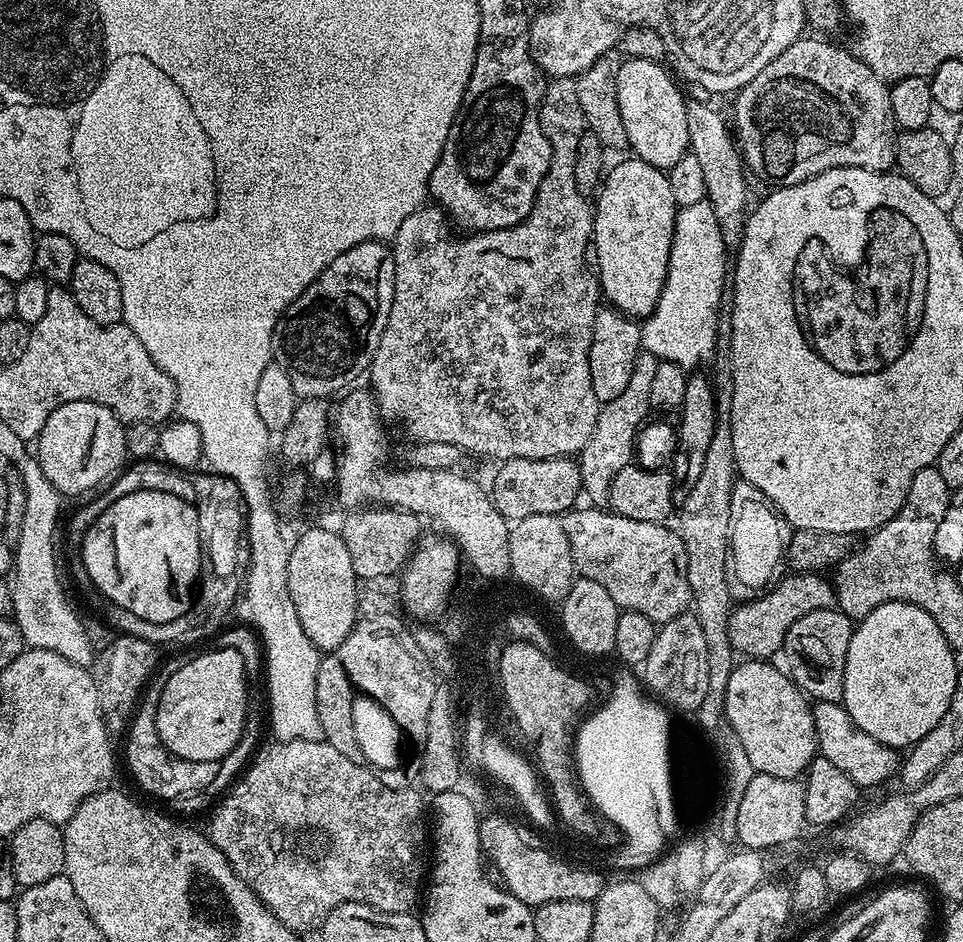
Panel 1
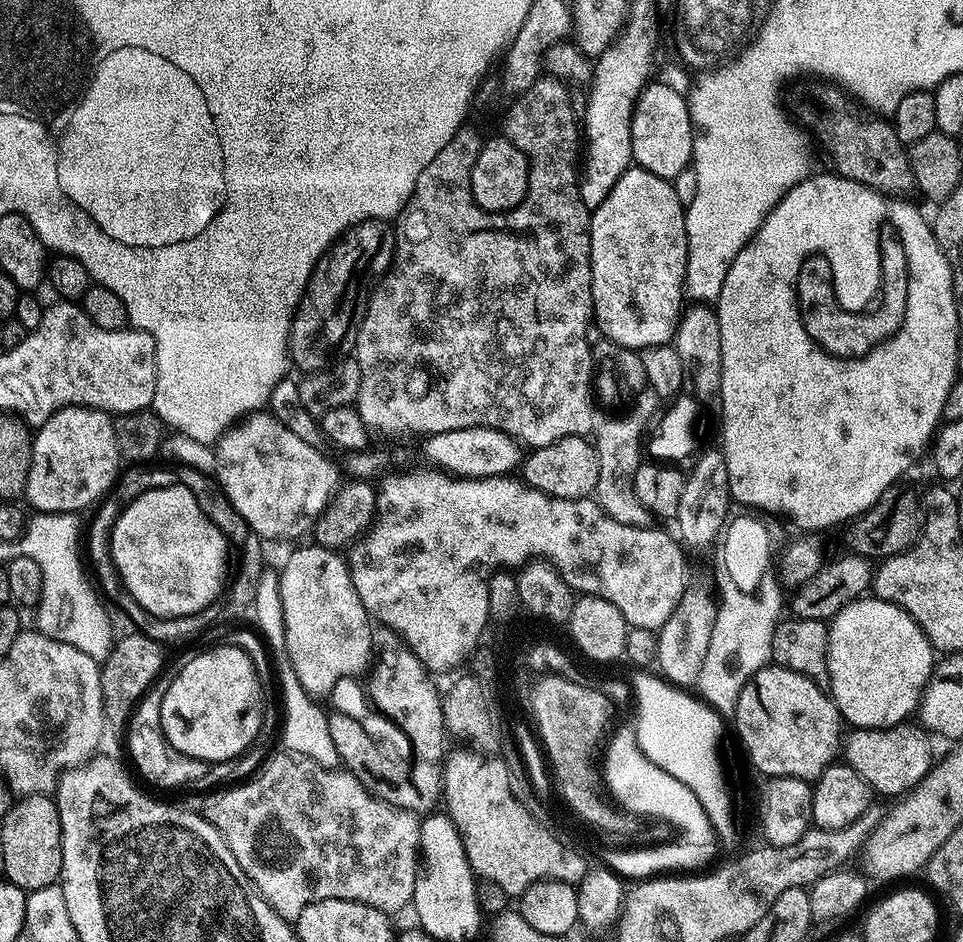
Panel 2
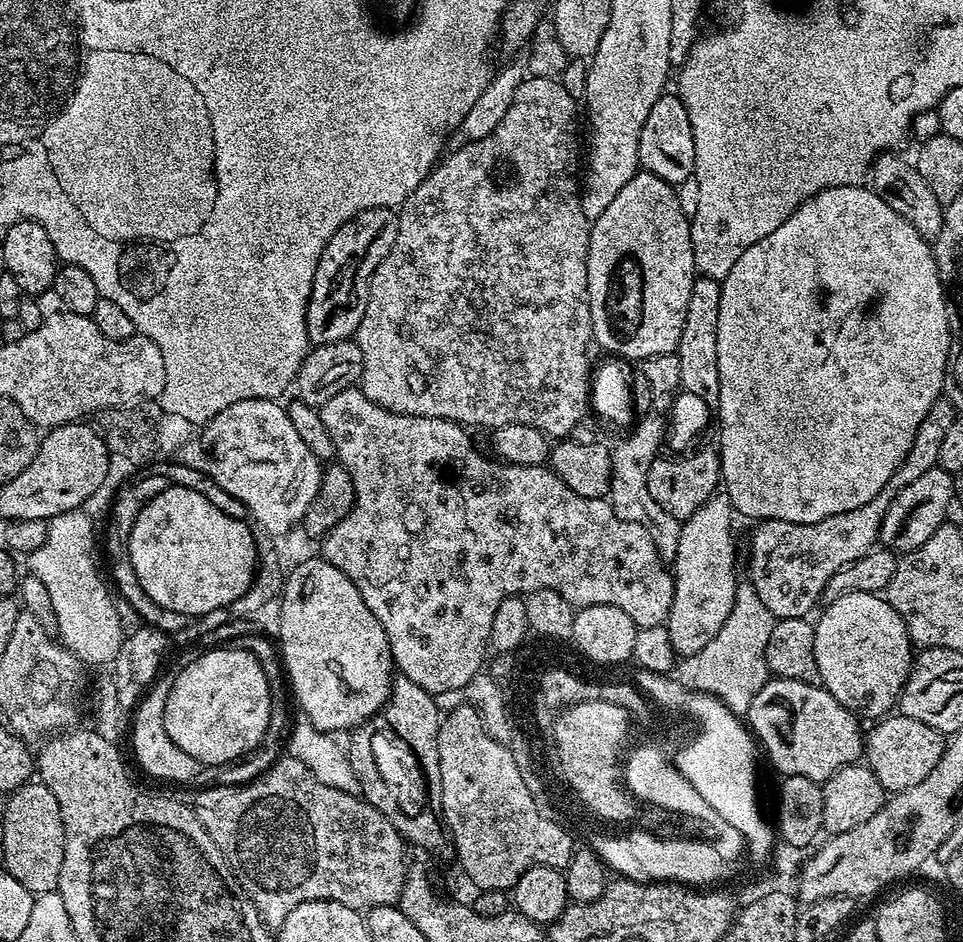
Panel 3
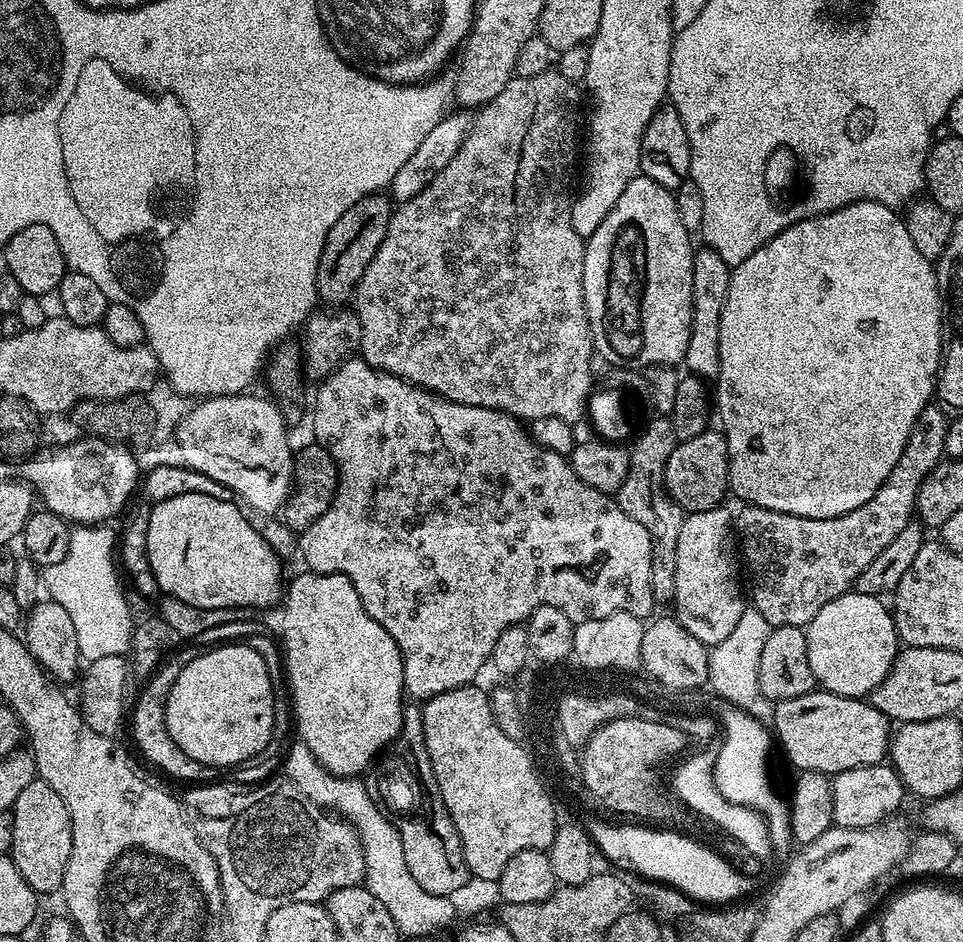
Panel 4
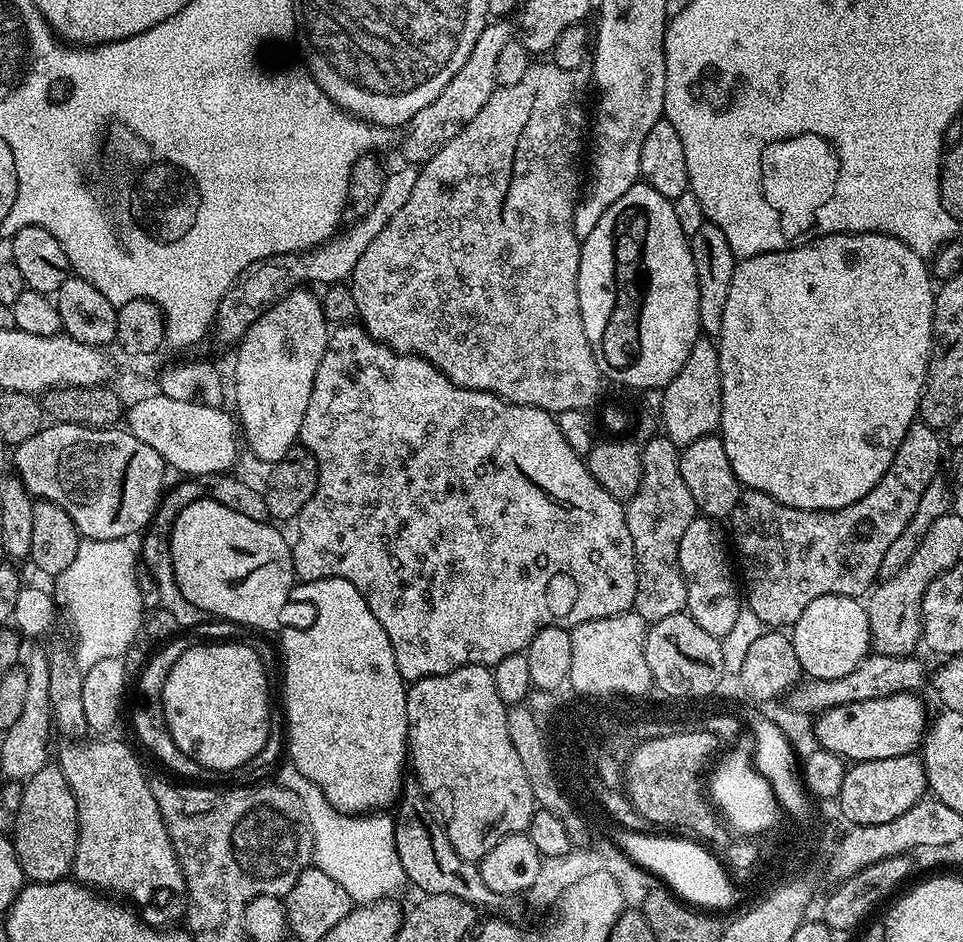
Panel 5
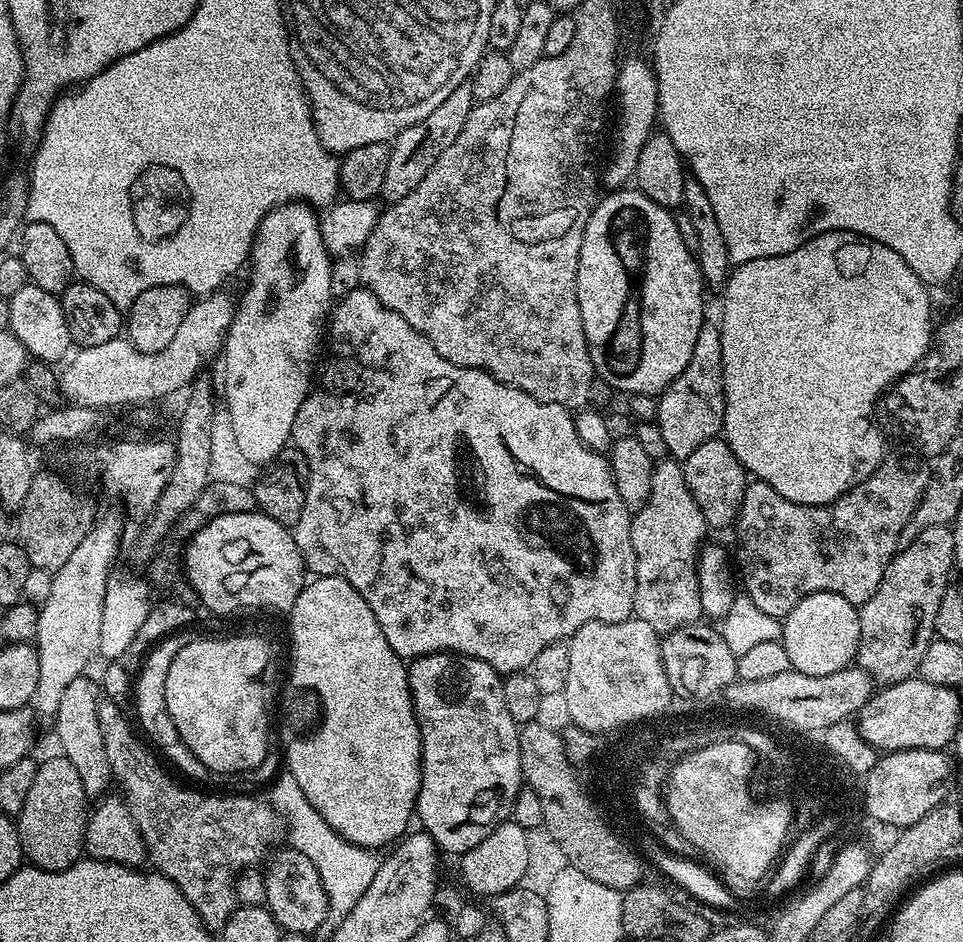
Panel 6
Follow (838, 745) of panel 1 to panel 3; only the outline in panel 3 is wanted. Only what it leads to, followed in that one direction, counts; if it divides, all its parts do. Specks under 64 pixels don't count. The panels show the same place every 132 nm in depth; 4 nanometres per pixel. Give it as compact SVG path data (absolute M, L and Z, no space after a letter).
M889 714L877 719L869 728L872 729L869 732L867 729L862 756L888 794L910 790L910 786L922 782L922 778L938 766L946 747L945 733L934 730L934 726L926 726L926 722L918 722L918 718Z

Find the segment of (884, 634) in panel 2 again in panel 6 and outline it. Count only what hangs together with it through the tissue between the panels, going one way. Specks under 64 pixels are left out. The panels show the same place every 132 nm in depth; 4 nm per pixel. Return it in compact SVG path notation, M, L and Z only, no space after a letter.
M815 592L802 598L802 602L798 602L798 606L794 606L794 610L790 610L790 614L782 620L782 642L786 646L786 654L790 654L792 668L802 674L821 676L849 667L856 659L859 641L860 614L857 605L846 602L846 598L833 592Z

